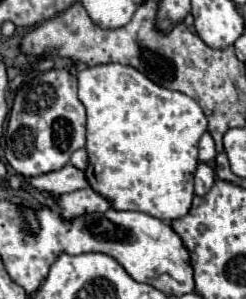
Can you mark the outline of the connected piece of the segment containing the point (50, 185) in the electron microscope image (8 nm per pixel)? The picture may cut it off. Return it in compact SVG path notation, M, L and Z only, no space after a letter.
M66 165L58 171L50 171L50 173L44 173L38 177L32 177L30 183L32 183L32 187L36 187L40 191L48 191L52 195L64 195L64 193L72 193L72 191L88 187L84 171L80 171L72 165Z

